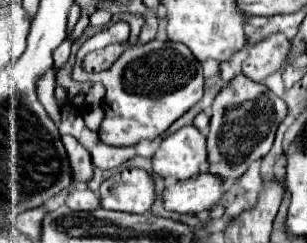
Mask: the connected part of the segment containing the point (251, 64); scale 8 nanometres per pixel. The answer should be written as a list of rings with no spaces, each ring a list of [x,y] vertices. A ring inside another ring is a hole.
[[[271,34],[249,50],[249,58],[243,62],[243,74],[255,82],[263,82],[283,68],[289,52],[291,40],[285,34]]]

